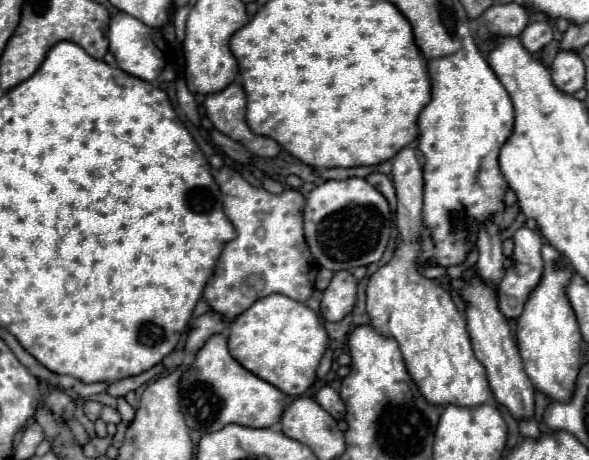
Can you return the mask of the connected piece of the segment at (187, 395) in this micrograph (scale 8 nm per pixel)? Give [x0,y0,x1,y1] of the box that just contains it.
[178,333,286,433]

